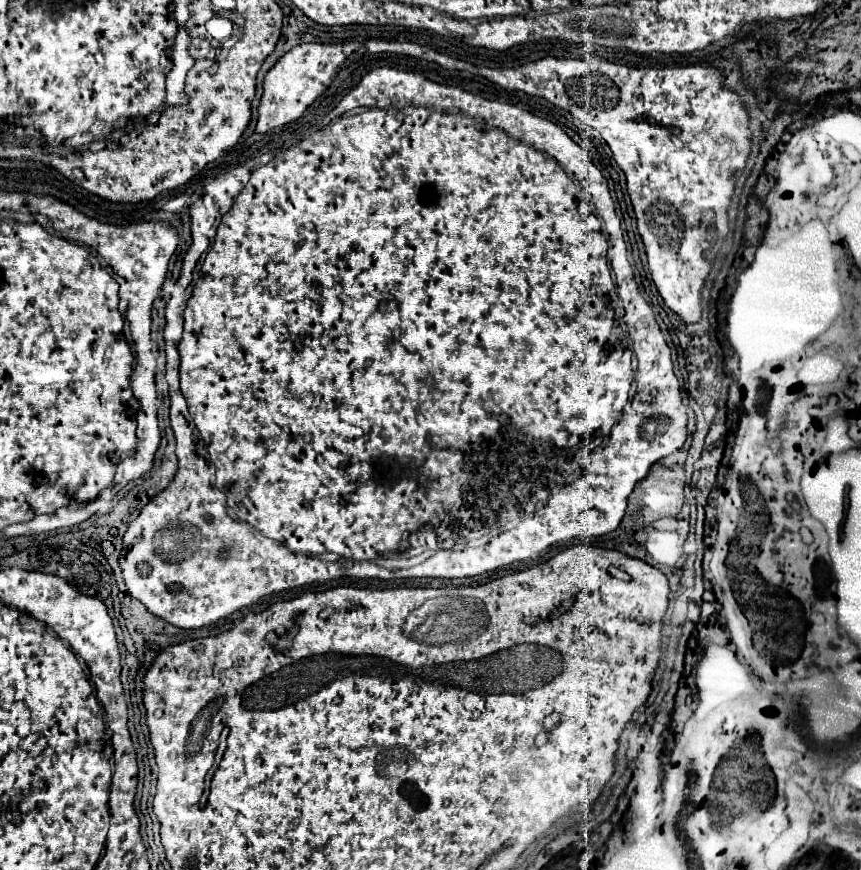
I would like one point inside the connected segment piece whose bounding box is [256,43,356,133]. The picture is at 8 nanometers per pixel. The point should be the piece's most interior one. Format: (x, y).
(303, 74)

